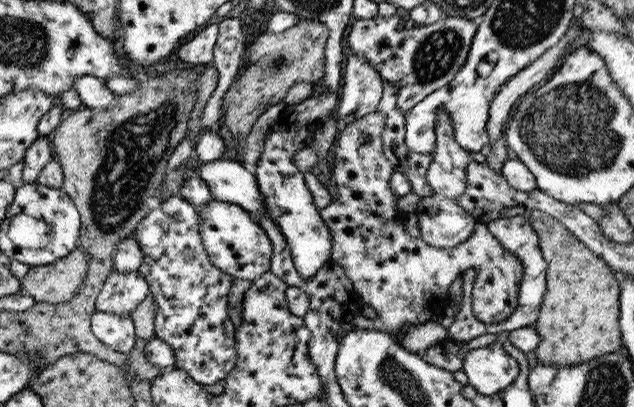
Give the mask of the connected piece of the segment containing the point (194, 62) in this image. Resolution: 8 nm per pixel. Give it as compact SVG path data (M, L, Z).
M212 21L197 34L181 42L176 54L177 59L189 68L199 69L201 66L212 63L212 51L217 38L218 25Z

